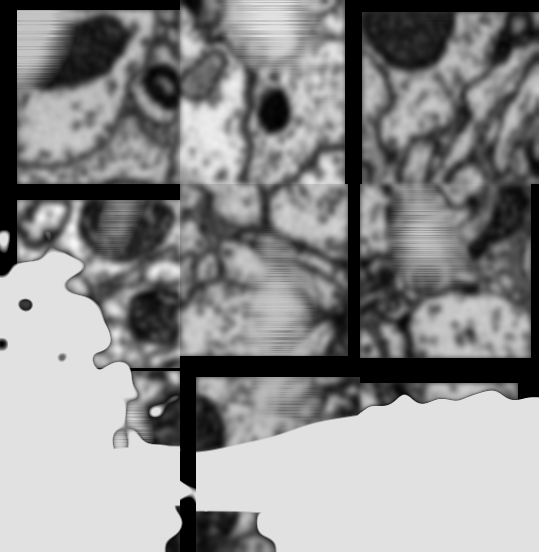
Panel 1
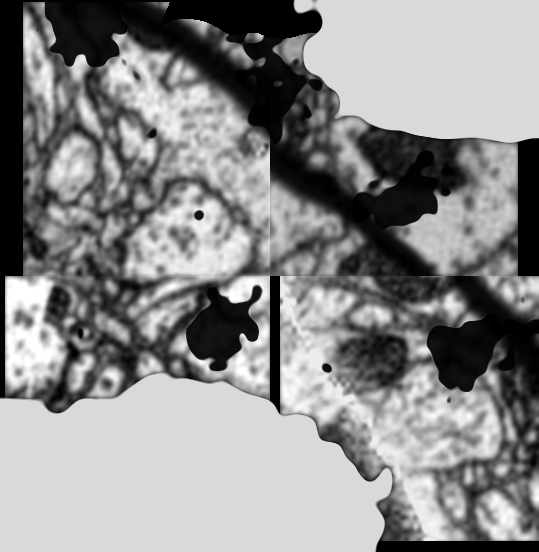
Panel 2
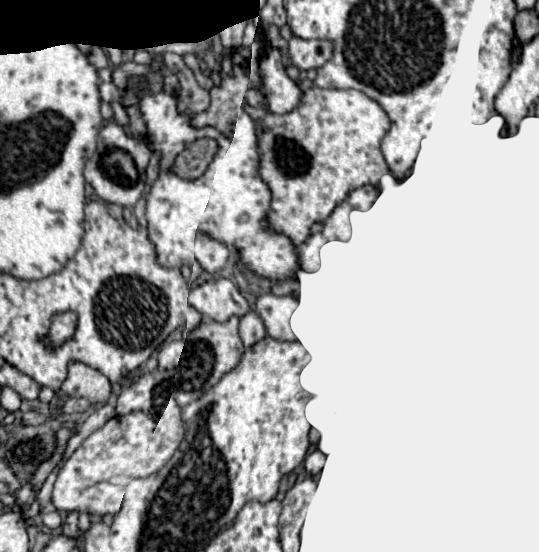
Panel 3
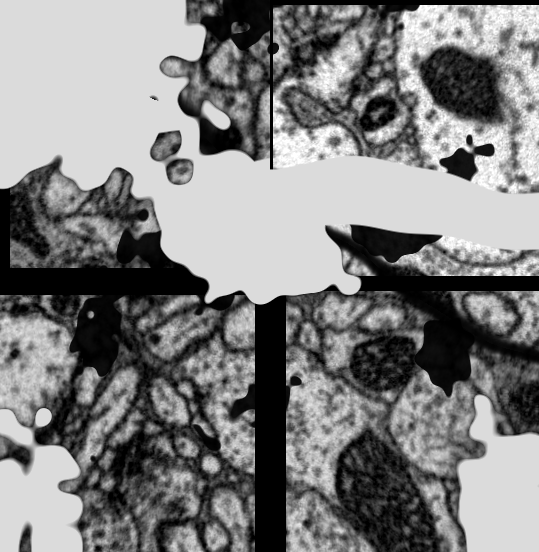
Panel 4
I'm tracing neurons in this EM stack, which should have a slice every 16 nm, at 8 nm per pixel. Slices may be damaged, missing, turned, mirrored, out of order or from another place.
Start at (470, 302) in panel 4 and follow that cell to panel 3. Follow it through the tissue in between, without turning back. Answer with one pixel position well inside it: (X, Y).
(64, 325)

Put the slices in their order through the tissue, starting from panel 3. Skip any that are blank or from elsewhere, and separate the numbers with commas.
3, 2, 1, 4

